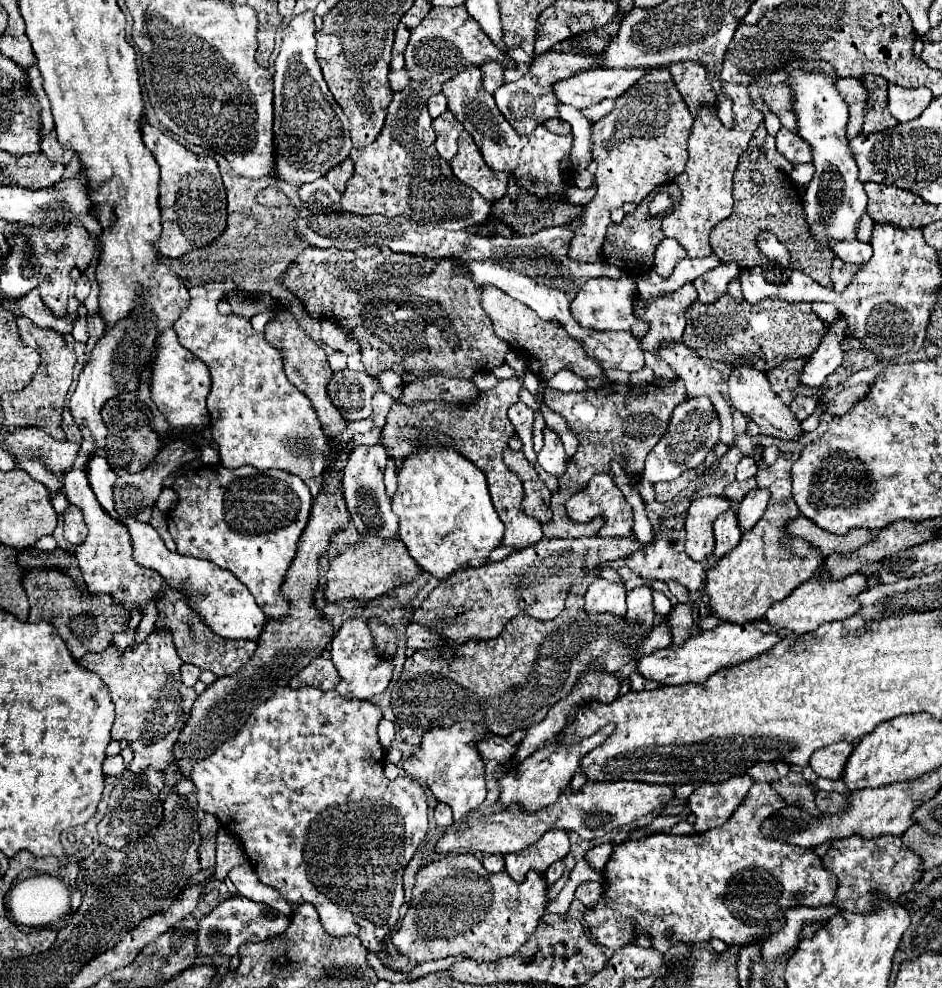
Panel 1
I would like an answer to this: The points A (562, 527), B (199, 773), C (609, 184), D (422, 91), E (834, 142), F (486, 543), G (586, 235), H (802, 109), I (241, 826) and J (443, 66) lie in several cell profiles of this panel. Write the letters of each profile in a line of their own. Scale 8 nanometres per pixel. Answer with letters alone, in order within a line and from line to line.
A
B I
C G
D J
E H
F

